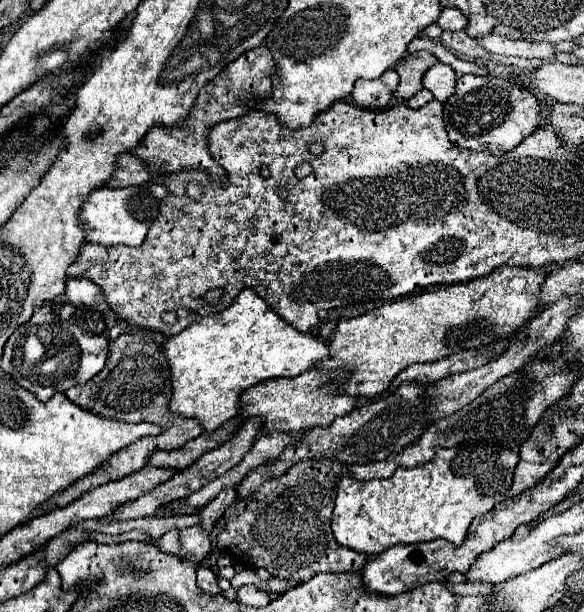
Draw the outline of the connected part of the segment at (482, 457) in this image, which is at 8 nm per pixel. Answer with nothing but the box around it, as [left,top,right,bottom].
[331,444,517,556]

